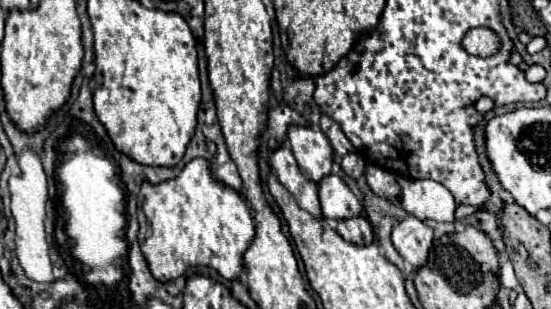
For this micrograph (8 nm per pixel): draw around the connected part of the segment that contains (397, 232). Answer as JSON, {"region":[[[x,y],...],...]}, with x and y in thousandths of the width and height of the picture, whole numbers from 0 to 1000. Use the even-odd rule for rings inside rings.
{"region":[[[740,696],[711,741],[711,786],[730,838],[759,871],[777,838],[777,812],[784,799],[784,741],[751,696]]]}

